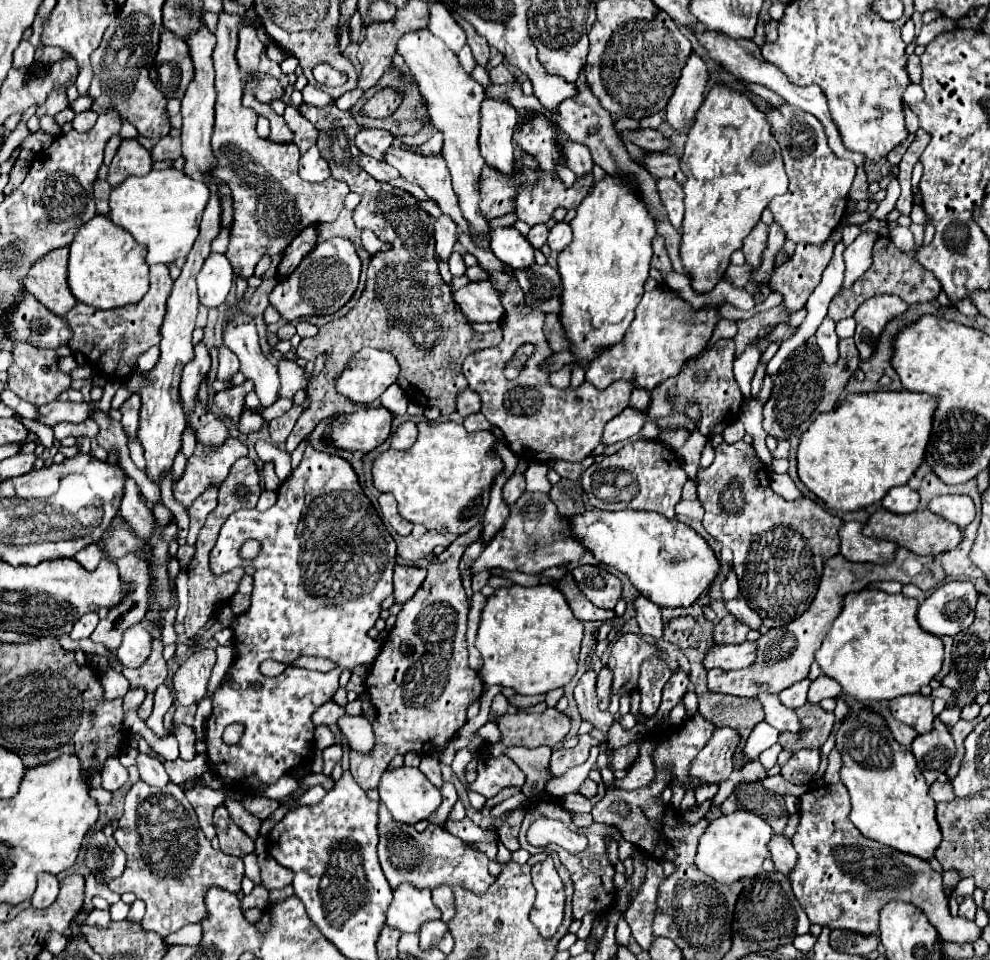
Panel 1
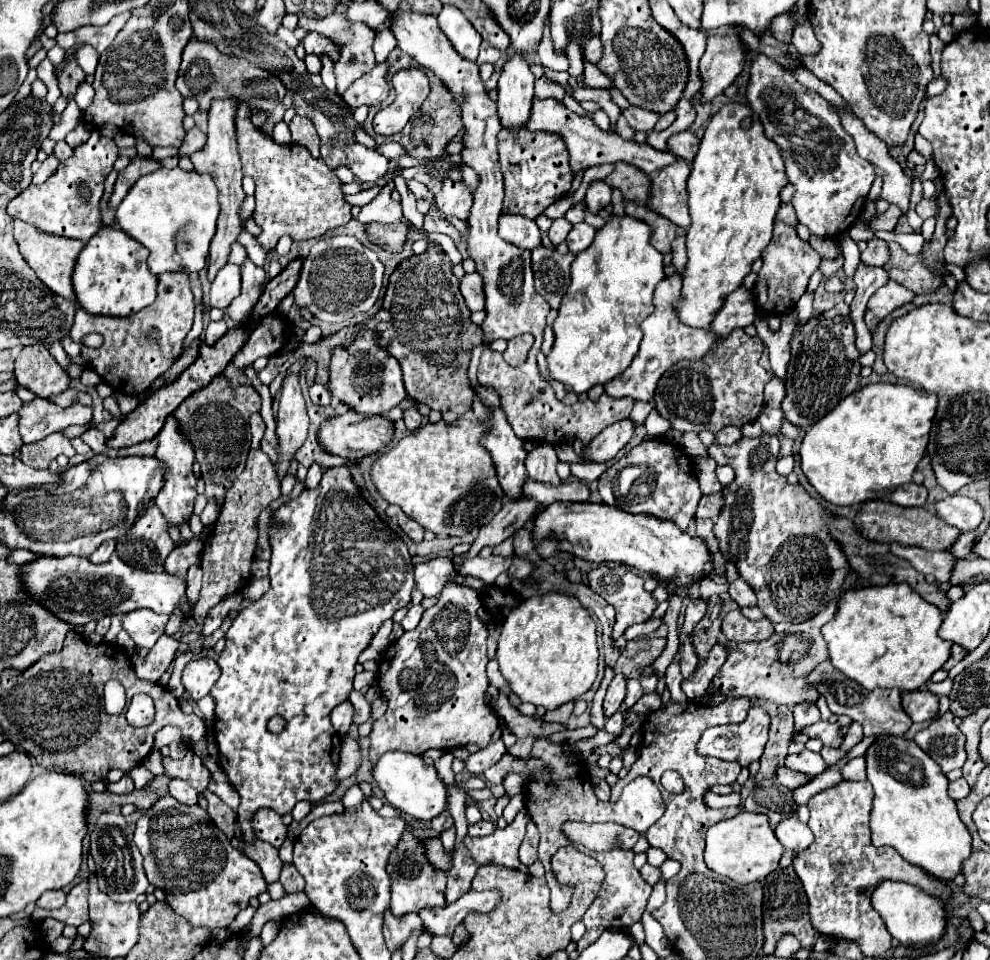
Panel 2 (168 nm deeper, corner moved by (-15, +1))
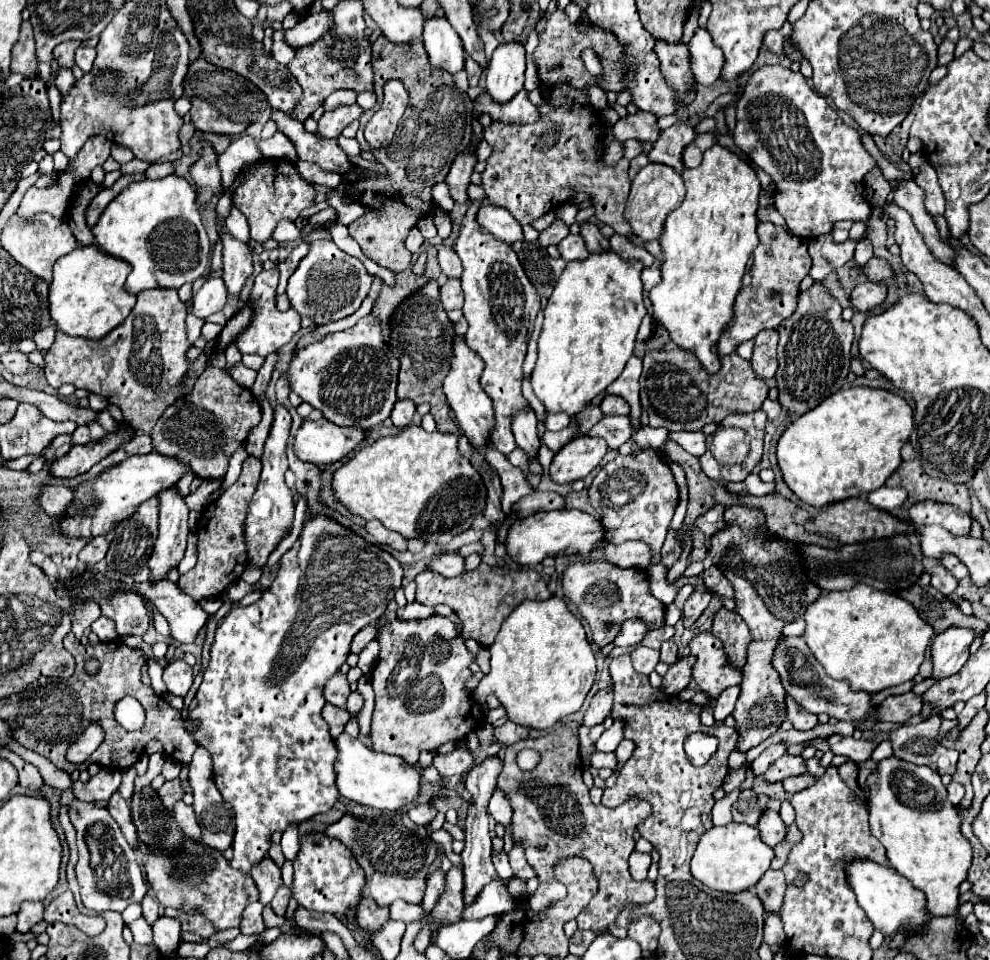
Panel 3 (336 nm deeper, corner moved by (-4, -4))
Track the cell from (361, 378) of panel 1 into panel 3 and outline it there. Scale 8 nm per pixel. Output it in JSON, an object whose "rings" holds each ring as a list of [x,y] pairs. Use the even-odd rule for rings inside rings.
{"rings":[[[371,314],[353,328],[327,334],[297,350],[285,372],[291,390],[321,410],[329,422],[361,430],[371,430],[389,418],[397,400],[397,374],[399,360],[383,340],[381,320]]]}

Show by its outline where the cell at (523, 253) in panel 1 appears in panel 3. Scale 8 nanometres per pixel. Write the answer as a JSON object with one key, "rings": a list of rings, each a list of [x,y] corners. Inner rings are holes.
{"rings":[[[481,204],[477,212],[477,222],[485,230],[489,230],[497,240],[505,240],[507,244],[523,240],[521,224],[505,208],[499,208],[493,204]]]}

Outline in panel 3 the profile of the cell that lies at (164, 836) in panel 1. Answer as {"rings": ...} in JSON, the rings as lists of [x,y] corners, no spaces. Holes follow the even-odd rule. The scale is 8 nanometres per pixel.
{"rings":[[[185,838],[185,848],[169,856],[161,850],[149,852],[145,846],[141,846],[147,868],[147,880],[151,888],[155,890],[159,902],[163,906],[173,908],[189,908],[189,912],[205,912],[205,918],[217,924],[219,930],[225,928],[239,928],[243,910],[259,898],[257,886],[249,874],[237,872],[229,866],[225,856],[213,848],[207,850],[205,844]]]}

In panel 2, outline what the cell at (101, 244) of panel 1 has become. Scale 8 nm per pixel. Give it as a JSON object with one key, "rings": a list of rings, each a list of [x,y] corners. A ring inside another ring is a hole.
{"rings":[[[100,227],[100,231],[92,235],[90,241],[86,241],[82,255],[76,259],[72,283],[78,297],[78,305],[84,307],[88,313],[114,315],[114,317],[134,315],[140,309],[152,305],[152,301],[156,301],[156,295],[158,295],[158,277],[148,269],[148,263],[146,263],[148,255],[150,251],[142,243],[136,243],[136,239],[130,239],[130,235],[126,235],[124,231],[116,227]]]}

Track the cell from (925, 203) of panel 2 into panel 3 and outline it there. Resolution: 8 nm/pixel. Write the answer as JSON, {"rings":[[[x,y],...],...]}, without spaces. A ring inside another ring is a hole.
{"rings":[[[895,180],[899,186],[895,188],[893,192],[893,200],[899,208],[905,208],[913,222],[917,224],[919,232],[925,236],[925,242],[927,246],[931,248],[931,252],[939,258],[939,260],[945,260],[947,264],[953,264],[953,250],[949,248],[949,244],[941,244],[939,236],[937,236],[937,226],[933,224],[933,218],[931,214],[927,212],[925,204],[923,204],[923,190],[913,182],[913,180]]]}

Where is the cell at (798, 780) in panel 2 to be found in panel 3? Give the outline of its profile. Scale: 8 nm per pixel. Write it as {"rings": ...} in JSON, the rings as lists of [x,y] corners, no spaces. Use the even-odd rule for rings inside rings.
{"rings":[[[805,772],[805,774],[801,774],[801,776],[785,778],[785,780],[783,780],[783,788],[785,788],[785,792],[787,792],[789,796],[793,796],[795,792],[799,792],[799,790],[805,790],[805,788],[813,786],[815,782],[817,782],[817,778]]]}

